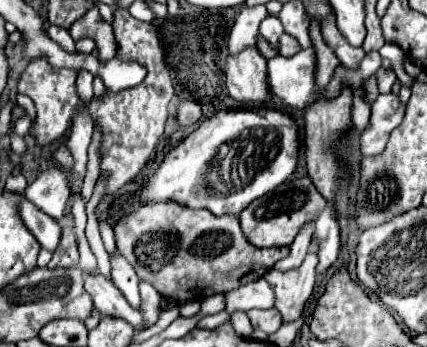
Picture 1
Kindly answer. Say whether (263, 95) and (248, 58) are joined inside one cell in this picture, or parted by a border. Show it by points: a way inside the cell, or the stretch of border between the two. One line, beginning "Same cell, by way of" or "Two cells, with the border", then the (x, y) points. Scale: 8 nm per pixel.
Same cell, by way of (255, 77)

